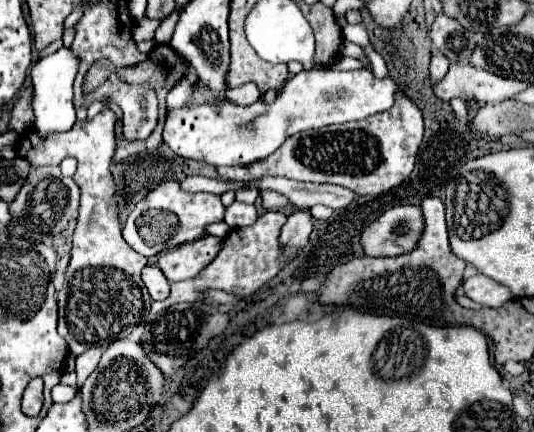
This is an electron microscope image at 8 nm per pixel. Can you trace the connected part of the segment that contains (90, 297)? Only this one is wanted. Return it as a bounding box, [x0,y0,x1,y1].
[18,110,150,354]

